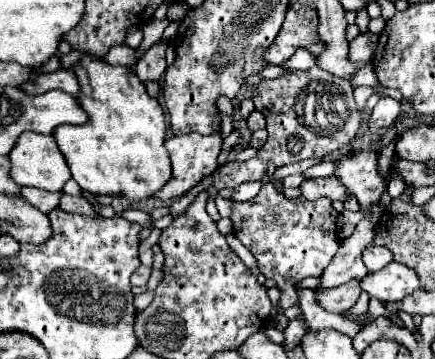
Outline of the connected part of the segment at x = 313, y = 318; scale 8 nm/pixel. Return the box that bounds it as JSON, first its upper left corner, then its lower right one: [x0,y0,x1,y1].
[299,288,359,336]

